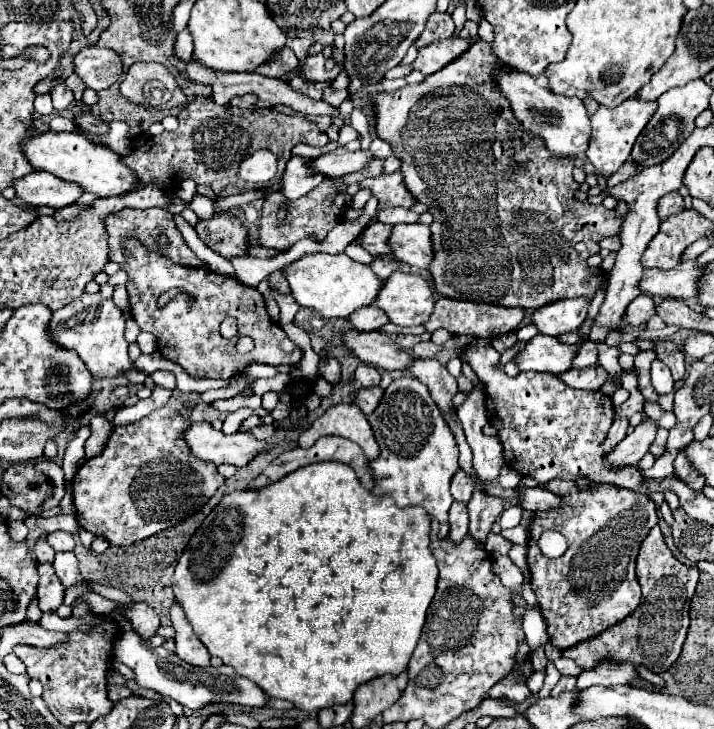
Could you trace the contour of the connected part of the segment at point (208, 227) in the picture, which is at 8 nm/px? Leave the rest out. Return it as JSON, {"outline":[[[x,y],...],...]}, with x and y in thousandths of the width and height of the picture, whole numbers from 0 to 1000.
{"outline":[[[319,291],[303,294],[297,302],[280,302],[275,318],[291,340],[319,357],[345,351],[345,313],[339,313],[336,302]]]}

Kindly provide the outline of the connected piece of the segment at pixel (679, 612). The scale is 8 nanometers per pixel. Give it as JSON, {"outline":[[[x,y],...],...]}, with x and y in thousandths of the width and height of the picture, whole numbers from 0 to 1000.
{"outline":[[[922,722],[910,727],[896,749],[896,760],[891,768],[891,787],[899,804],[899,826],[896,831],[863,859],[846,864],[835,875],[824,881],[812,881],[787,894],[787,903],[801,903],[807,914],[815,919],[832,919],[843,908],[882,908],[888,914],[910,916],[919,925],[927,925],[938,916],[952,900],[961,867],[964,867],[964,834],[978,801],[978,779],[961,776],[944,765],[938,752],[933,749],[927,730]]]}

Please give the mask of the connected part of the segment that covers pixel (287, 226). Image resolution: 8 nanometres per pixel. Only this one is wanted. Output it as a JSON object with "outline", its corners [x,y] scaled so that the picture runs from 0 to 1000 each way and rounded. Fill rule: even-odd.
{"outline":[[[457,244],[448,255],[443,255],[437,263],[431,263],[429,269],[423,269],[420,274],[401,274],[392,263],[384,263],[378,269],[370,272],[370,283],[367,283],[367,299],[364,299],[364,313],[361,313],[361,335],[373,337],[373,340],[384,340],[384,343],[403,343],[412,332],[417,332],[420,326],[429,326],[431,321],[440,321],[445,329],[454,329],[457,321],[476,305],[476,296],[482,294],[482,288],[490,285],[493,272],[485,266],[485,252],[479,252],[476,247],[462,247]],[[403,277],[406,288],[403,288],[403,302],[389,313],[387,307],[387,291],[389,291],[389,280]]]}

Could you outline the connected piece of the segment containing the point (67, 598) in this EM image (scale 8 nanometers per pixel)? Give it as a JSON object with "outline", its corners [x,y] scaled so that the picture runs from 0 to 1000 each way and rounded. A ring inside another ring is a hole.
{"outline":[[[115,798],[115,801],[106,801],[106,804],[92,807],[92,815],[90,815],[90,829],[92,829],[92,831],[98,831],[104,823],[109,823],[109,820],[112,820],[115,815],[120,815],[120,812],[129,812],[126,798]]]}

